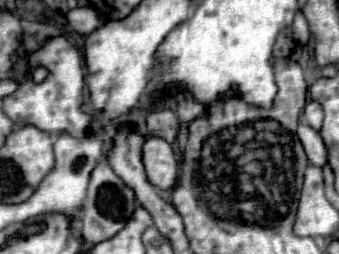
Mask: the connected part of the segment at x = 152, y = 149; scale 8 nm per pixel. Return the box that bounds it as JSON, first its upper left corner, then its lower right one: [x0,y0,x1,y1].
[141,138,179,190]

